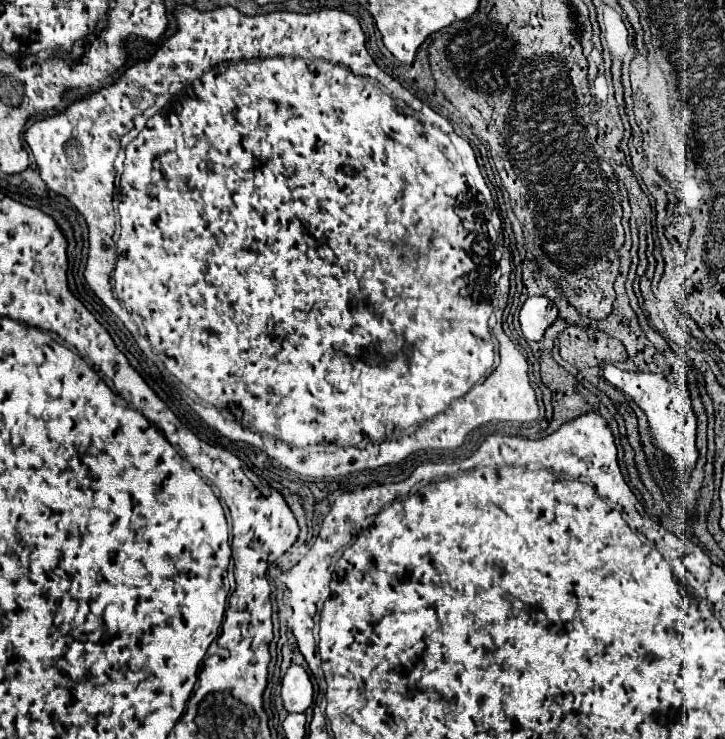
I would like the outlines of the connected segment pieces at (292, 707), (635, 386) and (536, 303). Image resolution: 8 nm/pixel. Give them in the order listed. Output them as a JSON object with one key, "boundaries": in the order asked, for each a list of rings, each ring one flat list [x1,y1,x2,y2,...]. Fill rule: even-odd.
{"boundaries":[[[291,665,281,681,281,697,289,713,303,713,313,703,313,685,307,671]],[[613,363,603,365,603,379,611,383,621,393,629,395,639,409,645,413,651,441,655,449,667,455,671,469,681,473,691,473,695,469,695,463,699,459,699,449,695,445,697,437,697,415,693,411,691,403,691,391,687,385,687,375,673,375,667,377,663,373,645,373,645,371,623,371,615,367]],[[529,297,521,307,521,329,529,341,543,339,543,333,559,317,557,305,549,297]]]}

